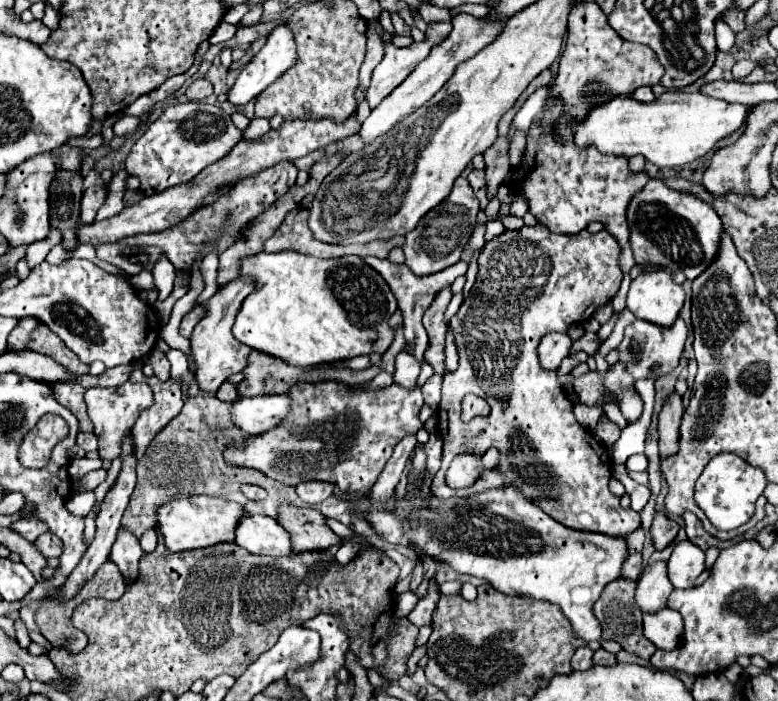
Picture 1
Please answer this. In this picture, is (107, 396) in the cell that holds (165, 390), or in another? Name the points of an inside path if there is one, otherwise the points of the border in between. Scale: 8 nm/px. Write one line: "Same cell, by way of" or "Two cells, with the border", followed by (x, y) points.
Two cells, with the border (131, 433), (131, 429), (137, 422), (141, 411), (153, 405), (153, 392), (146, 382)

